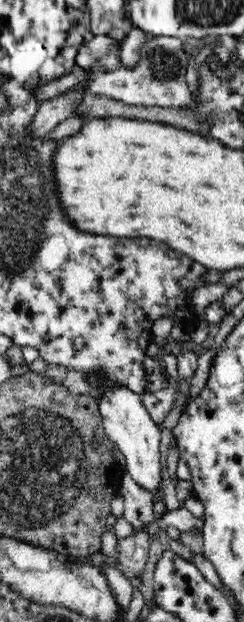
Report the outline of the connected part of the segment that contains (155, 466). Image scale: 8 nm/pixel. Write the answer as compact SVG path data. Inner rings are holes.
M106 386L103 398L98 401L98 409L104 425L104 431L108 439L119 448L125 456L125 471L137 482L139 487L157 495L157 489L161 485L161 431L159 425L151 420L147 408L143 406L141 394L131 391L125 386Z

